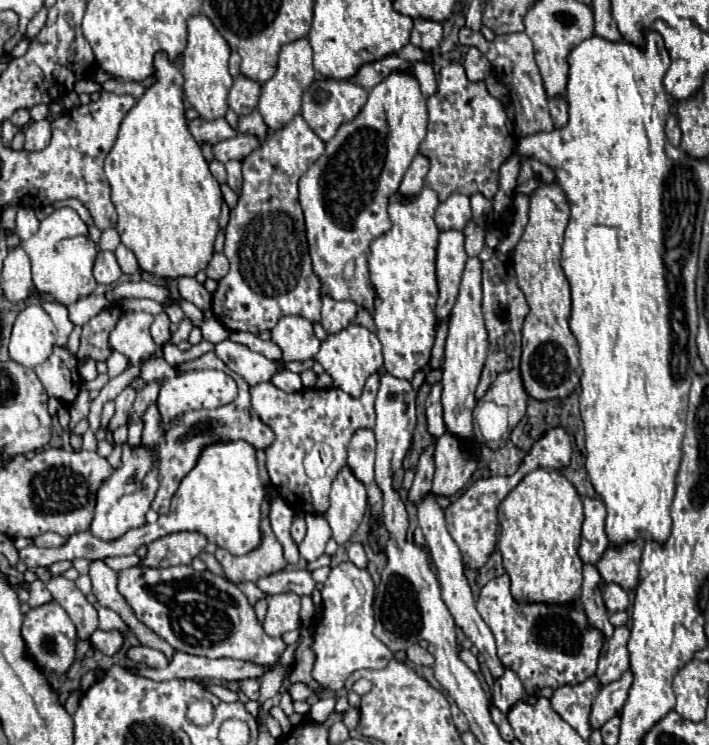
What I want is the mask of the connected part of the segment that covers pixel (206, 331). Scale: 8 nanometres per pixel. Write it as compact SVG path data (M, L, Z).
M211 317L209 321L205 321L201 325L201 331L203 331L203 339L209 341L209 343L219 343L219 341L223 341L223 339L229 337L227 327L223 327L223 323L219 323L219 319L215 319L215 317Z

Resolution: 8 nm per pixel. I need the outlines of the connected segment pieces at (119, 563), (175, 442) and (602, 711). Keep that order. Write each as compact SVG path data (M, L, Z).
M127 555L127 557L107 557L103 559L107 567L111 567L113 571L121 571L125 567L133 567L133 565L143 565L143 559L137 555Z
M213 351L201 355L195 361L187 361L179 366L179 371L203 370L203 369L219 369L223 373L229 373L231 377L235 377L237 385L239 385L239 395L233 403L217 407L217 409L199 409L199 411L187 411L181 419L175 419L171 423L171 429L165 433L165 437L159 431L159 411L155 405L151 405L145 413L145 429L143 429L143 445L147 447L159 447L159 457L161 457L161 465L159 465L159 475L161 475L161 487L157 491L157 497L153 501L153 509L159 515L165 515L169 511L169 503L171 497L175 495L181 479L193 469L199 453L203 447L217 443L217 441L235 441L235 439L243 439L247 443L251 443L255 449L265 449L269 443L273 443L273 431L255 415L253 407L251 407L251 399L249 399L249 385L243 377L239 377L237 373L233 373Z
M629 669L623 673L621 679L611 681L601 687L601 691L593 703L593 711L591 711L593 729L599 729L605 721L609 721L625 705L631 683L633 683L633 673Z

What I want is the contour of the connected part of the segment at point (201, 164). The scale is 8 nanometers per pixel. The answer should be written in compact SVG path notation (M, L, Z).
M163 51L155 53L153 69L153 77L157 81L143 93L143 97L137 99L137 103L125 115L117 141L105 159L105 177L111 185L111 201L119 215L117 231L121 243L135 253L139 267L163 279L177 279L181 275L193 277L197 271L207 267L213 255L223 197L219 191L219 183L209 173L209 165L201 153L199 143L195 143L191 131L187 131L183 107L183 75Z

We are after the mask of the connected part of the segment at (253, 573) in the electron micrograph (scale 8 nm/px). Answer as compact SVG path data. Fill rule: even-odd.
M267 519L261 521L261 533L263 533L261 545L241 557L237 557L221 547L215 551L215 557L221 563L225 577L229 581L233 581L233 583L253 581L255 583L257 579L277 573L287 567L287 561L283 557L283 545L275 539Z

